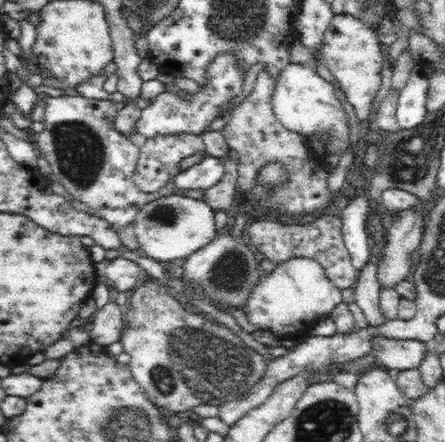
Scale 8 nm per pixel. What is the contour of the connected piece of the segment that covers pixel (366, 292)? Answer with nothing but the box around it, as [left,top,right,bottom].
[353,259,387,326]

